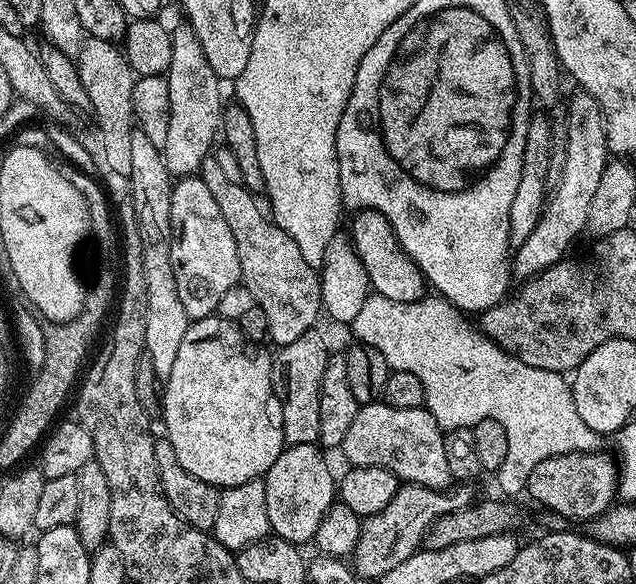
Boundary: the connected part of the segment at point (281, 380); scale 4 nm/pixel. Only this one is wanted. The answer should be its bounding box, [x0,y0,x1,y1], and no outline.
[272,330,331,445]

